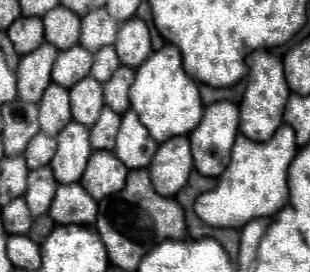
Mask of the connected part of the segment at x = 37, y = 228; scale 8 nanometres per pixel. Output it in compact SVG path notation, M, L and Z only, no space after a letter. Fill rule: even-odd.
M40 215L38 219L34 219L28 237L30 237L30 239L38 239L38 237L46 235L50 229L52 229L52 219L50 219L48 215Z

